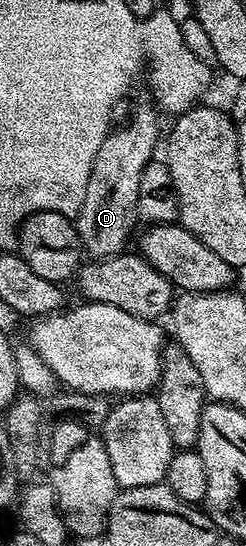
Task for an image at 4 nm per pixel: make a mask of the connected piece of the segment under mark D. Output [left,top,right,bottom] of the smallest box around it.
[74,105,162,259]

